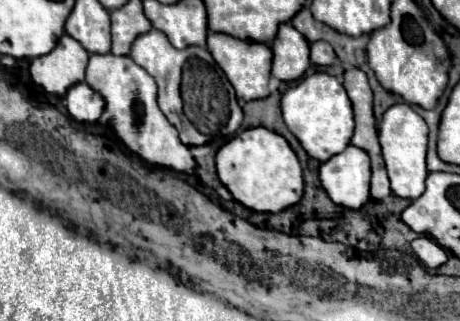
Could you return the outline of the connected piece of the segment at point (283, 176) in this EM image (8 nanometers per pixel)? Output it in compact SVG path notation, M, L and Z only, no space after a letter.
M251 127L225 143L215 157L217 175L231 195L253 211L277 213L295 205L303 195L301 165L287 139L267 127Z

